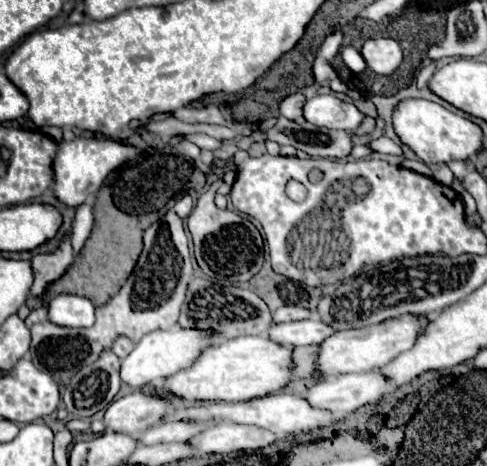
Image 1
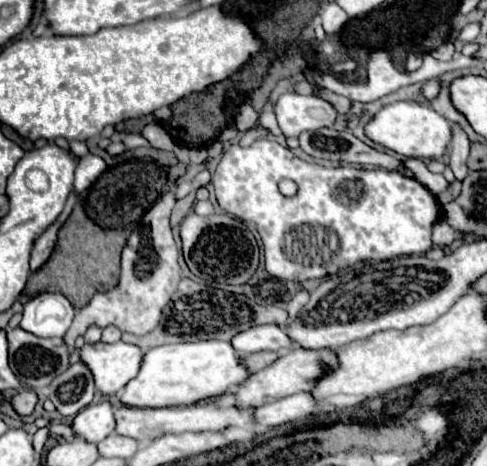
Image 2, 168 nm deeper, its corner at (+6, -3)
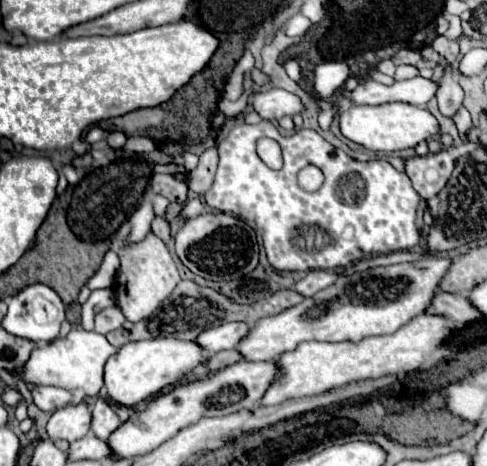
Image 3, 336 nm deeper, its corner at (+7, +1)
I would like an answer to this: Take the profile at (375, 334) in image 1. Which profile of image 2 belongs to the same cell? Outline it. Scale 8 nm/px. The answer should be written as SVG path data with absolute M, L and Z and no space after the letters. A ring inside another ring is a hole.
M290 349L290 351L282 353L274 363L270 363L268 367L248 375L238 385L238 391L232 393L234 407L238 407L238 409L260 407L264 403L272 403L276 399L282 399L282 397L310 389L310 381L314 381L314 377L318 377L318 373L322 373L322 365L326 365L326 361L330 361L330 353L332 351L306 353L306 349Z

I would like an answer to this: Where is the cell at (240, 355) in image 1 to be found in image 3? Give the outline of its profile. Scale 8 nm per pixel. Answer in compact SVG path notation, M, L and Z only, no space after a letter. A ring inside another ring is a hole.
M155 337L147 341L127 343L113 355L105 365L105 387L109 397L121 405L137 407L151 397L157 397L161 391L175 387L187 373L203 367L209 361L209 355L195 341L177 341L167 337Z

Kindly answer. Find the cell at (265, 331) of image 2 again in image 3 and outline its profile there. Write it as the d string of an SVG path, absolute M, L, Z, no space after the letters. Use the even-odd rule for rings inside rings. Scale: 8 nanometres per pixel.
M225 323L215 329L207 329L197 337L197 343L201 343L209 353L219 353L225 349L235 349L237 341L249 333L251 325L247 323Z

